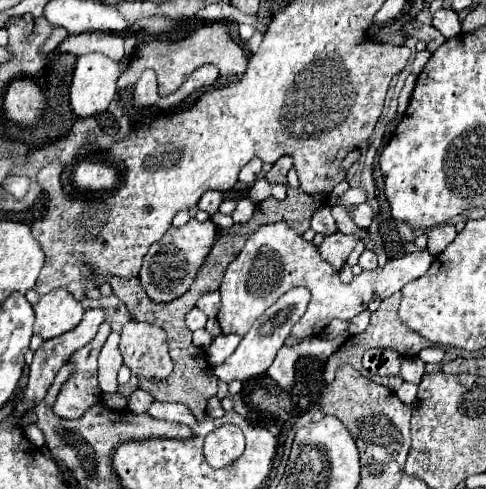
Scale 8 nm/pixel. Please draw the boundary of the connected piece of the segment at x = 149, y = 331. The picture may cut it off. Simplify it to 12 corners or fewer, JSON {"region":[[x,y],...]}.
{"region":[[130,319],[122,327],[124,365],[138,377],[172,373],[166,333]]}

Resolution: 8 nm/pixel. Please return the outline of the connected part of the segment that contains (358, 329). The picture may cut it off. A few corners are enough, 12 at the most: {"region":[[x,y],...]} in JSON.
{"region":[[362,311],[350,321],[350,333],[362,333],[368,327],[370,311]]}

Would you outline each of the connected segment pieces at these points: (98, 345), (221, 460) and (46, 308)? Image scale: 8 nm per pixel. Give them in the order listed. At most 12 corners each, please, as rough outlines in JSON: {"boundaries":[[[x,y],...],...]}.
{"boundaries":[[[102,323],[72,353],[74,373],[54,403],[58,417],[78,419],[100,401],[96,359],[110,335]],[[236,425],[214,429],[204,441],[212,467],[226,467],[244,451]],[[66,289],[26,299],[36,313],[34,335],[52,339],[74,329],[84,315]]]}

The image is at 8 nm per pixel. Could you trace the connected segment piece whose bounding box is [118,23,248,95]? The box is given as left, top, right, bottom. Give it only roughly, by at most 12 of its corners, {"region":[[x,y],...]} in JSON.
{"region":[[224,23],[136,47],[118,89],[144,69],[168,95],[200,65],[242,75],[248,57]]}

